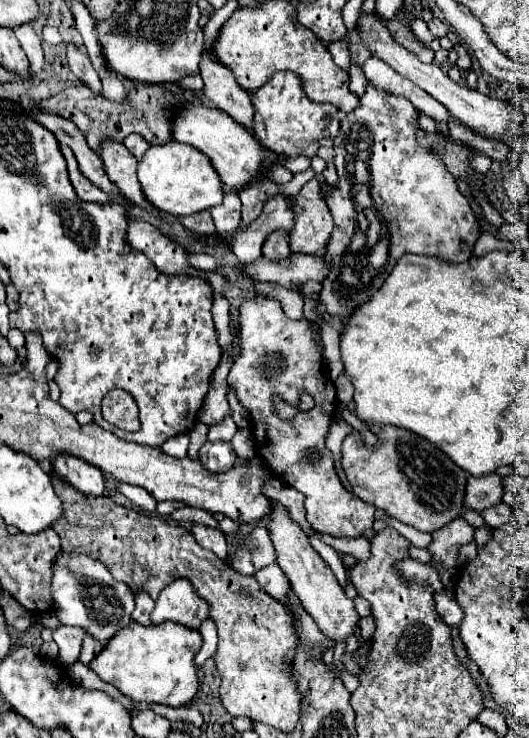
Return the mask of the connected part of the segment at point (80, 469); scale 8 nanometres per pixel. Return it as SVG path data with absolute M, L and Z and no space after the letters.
M59 455L53 461L53 469L61 481L77 489L81 495L87 495L87 497L103 495L103 489L105 489L103 473L97 467L89 465L87 461L71 455Z

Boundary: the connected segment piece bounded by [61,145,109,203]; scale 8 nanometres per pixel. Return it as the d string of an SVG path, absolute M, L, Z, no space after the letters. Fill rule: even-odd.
M61 145L61 153L63 153L65 161L67 161L69 179L71 179L71 185L73 185L73 189L75 189L75 193L79 195L79 199L81 199L81 201L97 201L97 203L107 203L107 201L109 201L107 193L103 193L99 187L95 187L95 185L93 185L87 177L83 177L83 173L79 171L73 151L71 151L67 145Z

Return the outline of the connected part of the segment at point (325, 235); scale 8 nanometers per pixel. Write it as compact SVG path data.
M309 181L295 197L295 227L291 231L291 251L321 253L333 231L331 213L319 197L319 181Z

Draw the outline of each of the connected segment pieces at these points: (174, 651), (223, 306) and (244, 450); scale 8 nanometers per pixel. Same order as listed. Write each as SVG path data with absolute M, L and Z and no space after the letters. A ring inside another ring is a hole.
M131 623L117 633L105 649L89 663L89 667L105 681L115 685L123 695L135 703L163 703L169 707L187 705L199 691L199 669L193 665L203 637L197 629L183 629L183 625L161 623L143 627Z
M215 297L213 321L215 321L217 335L219 335L219 345L225 349L231 343L231 335L229 335L229 301L225 297Z
M237 429L233 439L231 439L231 445L237 453L237 457L241 459L251 459L255 455L255 439L253 439L253 433L245 431L245 429Z

